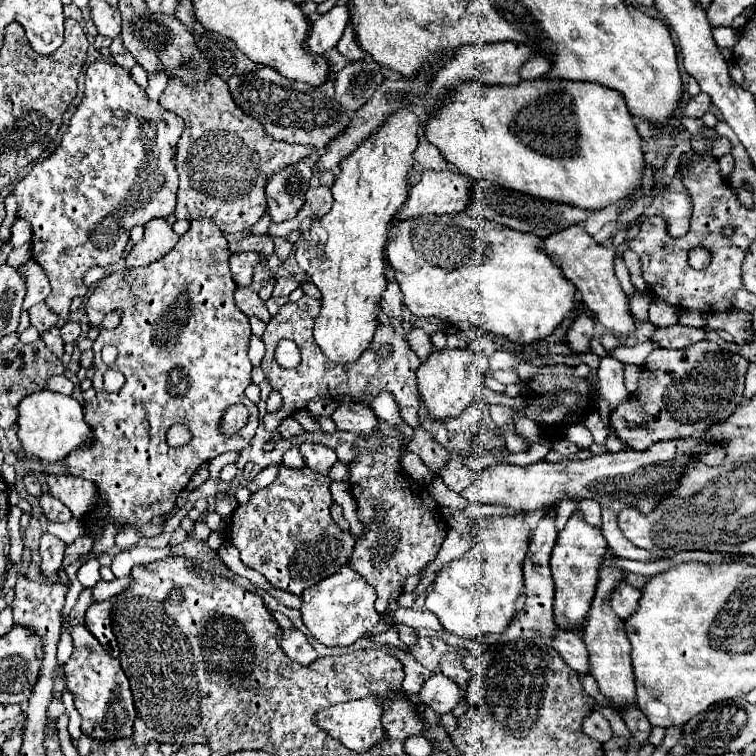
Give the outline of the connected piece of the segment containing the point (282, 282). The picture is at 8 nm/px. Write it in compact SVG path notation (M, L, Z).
M283 275L277 279L277 285L273 289L273 297L289 297L299 287L299 281L293 275Z

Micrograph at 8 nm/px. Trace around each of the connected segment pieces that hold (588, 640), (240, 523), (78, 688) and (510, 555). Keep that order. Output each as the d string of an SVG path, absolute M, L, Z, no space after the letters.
M605 553L603 561L601 561L601 569L599 569L599 583L597 583L597 591L595 591L595 599L591 603L589 615L587 615L587 625L585 625L585 633L583 633L583 641L589 649L589 661L591 661L591 673L599 683L599 689L603 695L607 695L613 701L613 707L625 707L625 705L633 705L635 703L635 681L633 681L633 667L631 667L631 645L627 641L625 629L623 629L623 621L613 613L611 605L609 605L609 597L611 591L615 587L615 583L625 581L627 573L619 567L613 567L611 559L615 555L613 553Z
M281 467L277 479L269 487L253 493L249 503L239 505L237 511L233 513L231 525L227 531L227 541L231 541L239 549L241 561L247 567L259 571L275 589L301 595L307 587L331 577L335 571L339 571L341 565L349 563L355 537L351 535L351 531L343 531L333 521L329 513L333 503L329 485L331 485L329 477L319 477L311 473L311 469L307 467L303 469Z
M85 625L73 627L71 637L73 637L73 653L65 665L65 679L67 679L69 693L73 693L75 709L81 715L81 731L103 741L131 737L135 707L133 707L133 697L129 689L129 679L125 677L119 665L119 659L113 659L99 645L99 641L91 637Z
M503 517L503 519L483 519L475 523L479 533L477 543L461 557L445 565L435 583L431 593L425 599L425 607L437 615L439 623L445 631L465 637L465 639L479 639L491 633L503 633L515 615L515 601L523 593L523 559L529 547L529 529L525 525L525 517Z

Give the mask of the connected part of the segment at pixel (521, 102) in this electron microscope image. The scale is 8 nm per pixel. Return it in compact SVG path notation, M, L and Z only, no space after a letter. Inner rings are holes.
M535 79L521 81L519 85L483 85L479 81L465 81L461 87L451 89L445 95L441 107L427 117L423 127L429 143L439 147L443 157L455 165L459 173L473 179L487 179L541 199L599 211L619 199L633 197L641 185L645 167L641 137L623 97L599 83ZM545 143L557 143L557 149L551 153L545 149Z

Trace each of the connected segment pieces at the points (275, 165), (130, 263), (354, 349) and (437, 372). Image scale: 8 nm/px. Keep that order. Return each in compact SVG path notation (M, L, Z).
M217 75L197 87L187 87L171 79L159 105L185 121L175 155L179 171L177 219L193 221L209 217L225 235L249 229L265 213L265 185L273 173L315 153L313 147L271 139L259 121L245 115L235 105L227 83Z
M153 219L145 225L145 237L141 243L133 245L125 265L129 269L151 265L159 261L159 257L165 257L175 247L177 239L179 235L165 223L165 219Z
M413 105L393 113L381 129L377 129L367 141L363 141L347 159L341 161L341 173L333 183L333 207L327 215L315 219L311 227L301 235L301 243L295 245L295 259L307 273L307 279L321 291L321 313L315 317L313 337L327 359L337 363L357 361L373 341L373 333L379 325L379 309L383 305L385 279L385 243L387 231L395 213L407 201L407 173L413 169L413 151L417 149L417 129L421 121L413 113Z
M435 349L425 363L417 369L417 389L423 401L429 407L431 419L451 419L457 417L465 407L473 403L475 385L483 385L483 377L489 371L487 359L483 353L475 353L473 349Z

